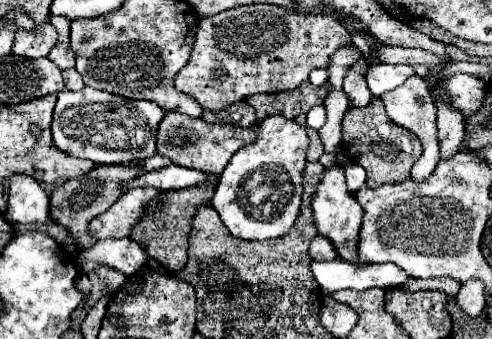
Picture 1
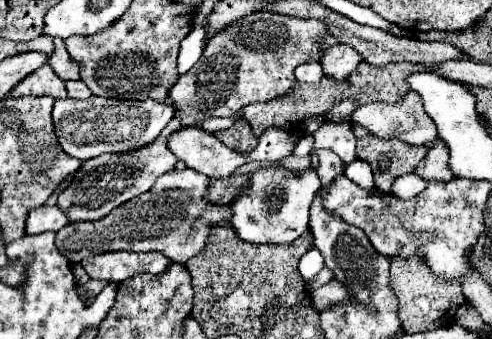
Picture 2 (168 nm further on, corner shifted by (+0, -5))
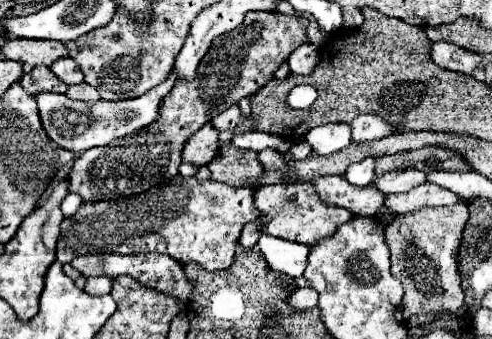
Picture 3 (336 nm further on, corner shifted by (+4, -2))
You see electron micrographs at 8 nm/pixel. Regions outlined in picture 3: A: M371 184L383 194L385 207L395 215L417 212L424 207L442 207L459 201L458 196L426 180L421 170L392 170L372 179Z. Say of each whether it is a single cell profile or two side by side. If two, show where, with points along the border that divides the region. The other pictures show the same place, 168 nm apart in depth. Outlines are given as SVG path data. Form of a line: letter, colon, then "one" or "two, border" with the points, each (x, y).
A: two, border (426, 182), (419, 183), (406, 191), (390, 195), (385, 199)

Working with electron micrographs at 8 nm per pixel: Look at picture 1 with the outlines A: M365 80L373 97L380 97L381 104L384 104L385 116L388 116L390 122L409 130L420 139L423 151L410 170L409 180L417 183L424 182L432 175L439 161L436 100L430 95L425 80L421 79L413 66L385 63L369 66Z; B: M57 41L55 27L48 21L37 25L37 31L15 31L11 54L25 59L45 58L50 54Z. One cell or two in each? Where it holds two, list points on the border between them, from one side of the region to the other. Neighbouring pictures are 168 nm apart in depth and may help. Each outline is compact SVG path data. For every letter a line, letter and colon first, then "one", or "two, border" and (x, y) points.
A: two, border (417, 74), (408, 77), (395, 88), (384, 91), (379, 96)
B: one

